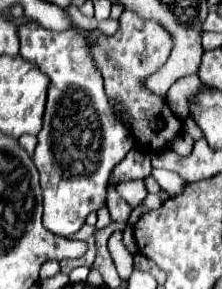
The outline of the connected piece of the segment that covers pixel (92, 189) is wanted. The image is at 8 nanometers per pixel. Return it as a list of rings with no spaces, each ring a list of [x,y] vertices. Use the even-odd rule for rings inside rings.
[[[24,22],[18,26],[18,36],[20,56],[36,64],[50,78],[44,126],[38,134],[38,146],[34,152],[34,164],[40,172],[40,186],[44,190],[44,226],[58,236],[72,236],[84,224],[88,212],[94,212],[104,204],[108,176],[112,168],[130,152],[130,148],[134,146],[134,138],[110,108],[104,94],[102,76],[80,32],[72,32],[72,36],[66,36],[60,32],[44,30],[36,22]]]

